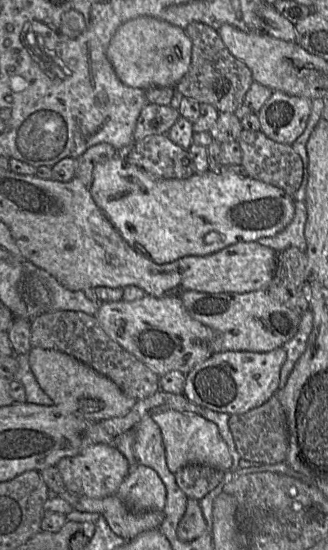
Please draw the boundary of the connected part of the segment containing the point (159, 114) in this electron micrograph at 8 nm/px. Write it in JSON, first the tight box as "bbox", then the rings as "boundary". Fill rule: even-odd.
{"bbox":[134,103,179,141],"boundary":[[[147,103],[137,119],[134,141],[141,141],[151,135],[167,135],[179,117],[174,107]]]}

